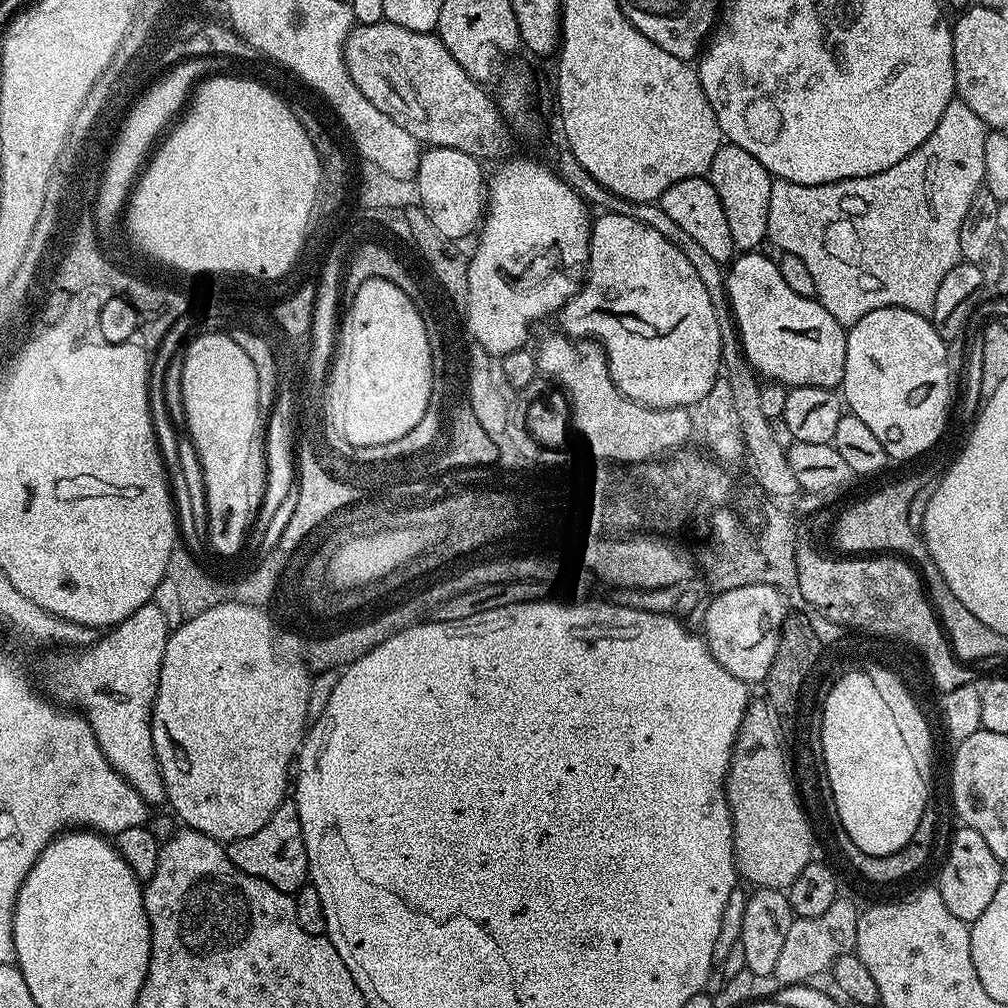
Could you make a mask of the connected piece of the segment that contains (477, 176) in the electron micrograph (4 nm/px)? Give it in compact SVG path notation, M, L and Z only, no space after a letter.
M425 147L420 153L420 165L414 177L419 196L418 206L424 211L426 218L430 218L430 226L434 226L438 234L450 241L460 242L463 236L468 236L471 232L473 235L482 223L486 211L486 172L484 176L480 168L483 168L481 161L462 150Z

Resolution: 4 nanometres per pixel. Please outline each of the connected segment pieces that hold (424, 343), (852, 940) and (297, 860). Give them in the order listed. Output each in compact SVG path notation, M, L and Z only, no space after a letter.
M382 278L362 282L358 294L354 294L354 302L347 305L346 311L348 321L345 319L342 324L343 335L348 335L348 357L344 360L344 404L342 400L345 440L356 449L394 442L394 438L410 434L429 408L432 368L426 326L414 302L394 286L394 282Z
M837 898L830 910L818 914L818 918L793 919L790 930L786 930L782 950L778 953L775 979L780 979L786 986L793 986L815 981L815 976L823 972L825 975L838 958L849 955L855 949L859 921L858 908L844 898Z
M295 799L283 800L262 830L254 830L254 834L246 834L246 838L231 841L226 851L238 870L262 882L270 882L270 886L283 892L295 894L309 883L306 842L302 838L302 822L298 818Z

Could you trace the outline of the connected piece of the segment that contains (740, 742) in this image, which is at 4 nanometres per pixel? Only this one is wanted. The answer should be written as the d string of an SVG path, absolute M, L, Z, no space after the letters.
M753 699L748 705L746 714L742 718L742 726L736 735L736 745L732 747L732 761L728 767L728 777L724 779L724 793L728 799L728 809L732 815L732 857L736 860L736 870L741 877L744 876L756 888L779 888L787 890L794 882L794 878L798 878L798 874L802 874L802 870L806 870L806 866L813 863L812 856L812 838L814 839L814 831L812 821L805 812L800 793L797 789L797 782L794 779L793 765L786 759L784 761L784 752L786 753L786 736L785 733L778 731L777 719L775 718L775 710L767 699Z

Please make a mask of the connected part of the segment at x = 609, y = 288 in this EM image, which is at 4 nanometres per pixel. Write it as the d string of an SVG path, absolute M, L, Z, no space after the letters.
M605 212L597 215L592 221L592 233L588 243L588 270L584 283L572 300L566 301L559 311L556 312L554 320L560 323L559 331L569 338L584 342L591 338L604 349L604 355L608 357L608 373L614 382L614 386L627 400L633 400L639 404L645 404L647 408L686 408L691 409L693 405L710 393L717 377L721 375L720 344L717 319L714 316L714 308L710 304L710 297L706 294L706 287L698 278L698 273L691 266L689 259L674 242L666 242L658 230L646 226L642 222L634 222L634 218L626 218L622 214Z

